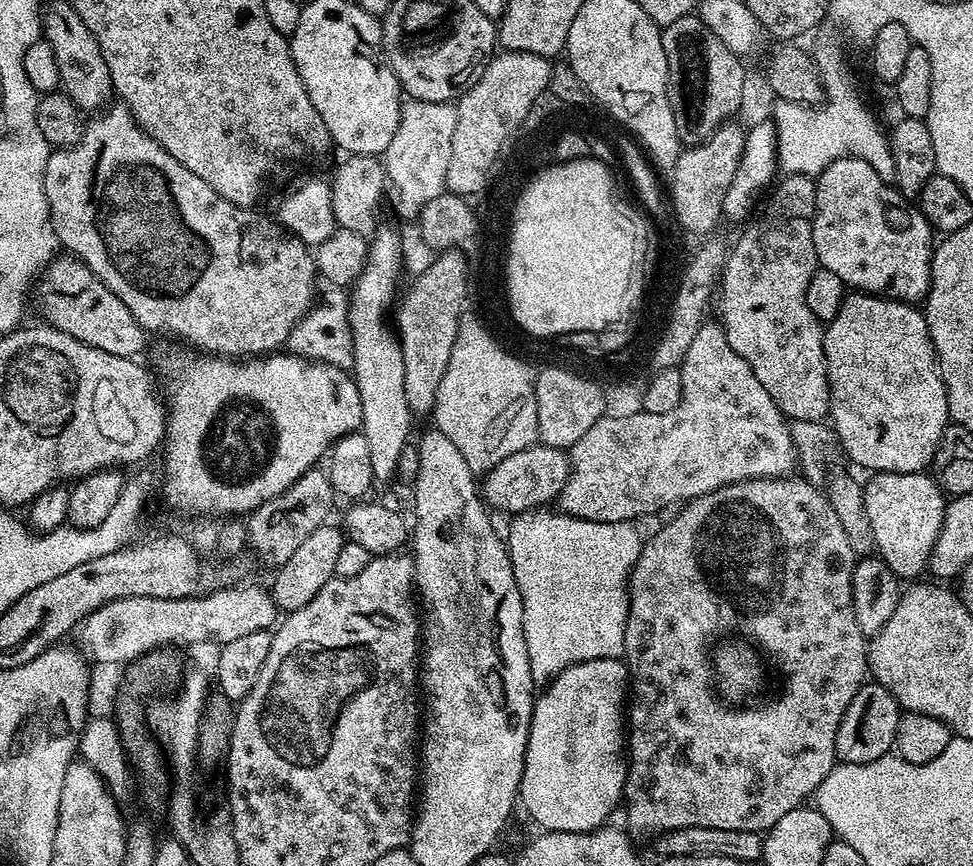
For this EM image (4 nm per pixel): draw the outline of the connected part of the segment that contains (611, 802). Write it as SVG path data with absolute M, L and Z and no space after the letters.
M594 658L593 660L578 660L574 666L562 670L562 674L555 676L543 689L544 692L535 697L532 706L532 721L530 722L530 734L526 746L526 758L524 769L520 779L519 803L524 804L528 816L537 824L537 829L546 832L592 832L595 828L605 827L615 808L621 807L624 799L624 783L628 777L628 765L626 763L626 693L630 688L628 665L623 659Z

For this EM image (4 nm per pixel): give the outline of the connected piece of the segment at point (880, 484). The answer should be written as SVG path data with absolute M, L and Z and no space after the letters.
M927 471L877 472L867 478L868 484L866 480L862 488L863 500L875 551L901 581L912 582L923 577L920 575L925 575L934 542L946 519L945 493Z

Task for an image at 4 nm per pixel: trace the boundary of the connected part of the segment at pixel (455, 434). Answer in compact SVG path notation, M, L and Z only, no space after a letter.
M467 319L463 328L458 330L449 366L441 385L438 386L435 416L435 427L454 442L462 452L462 457L466 458L468 467L477 474L488 472L498 466L502 458L510 458L510 454L526 450L538 440L538 406L532 400L529 371L521 367L516 360L504 355L504 352L489 340L489 336L477 327L473 319Z

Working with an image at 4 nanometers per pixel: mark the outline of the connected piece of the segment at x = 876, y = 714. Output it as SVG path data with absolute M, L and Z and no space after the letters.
M866 682L850 698L850 706L846 706L846 714L842 714L842 722L838 722L838 734L834 738L837 761L846 764L858 764L874 762L893 751L896 742L898 722L902 715L902 709L886 690L886 686L875 682Z

